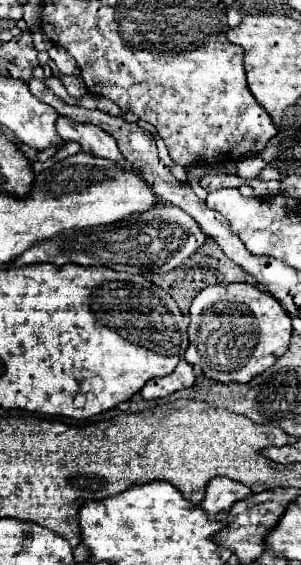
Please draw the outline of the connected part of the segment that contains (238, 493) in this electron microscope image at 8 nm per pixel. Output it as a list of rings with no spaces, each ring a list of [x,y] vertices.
[[[213,478],[207,484],[205,500],[201,502],[201,506],[205,508],[209,518],[225,522],[229,508],[249,494],[253,494],[251,488],[241,484],[241,482],[235,482],[235,480],[229,480],[229,478]]]

